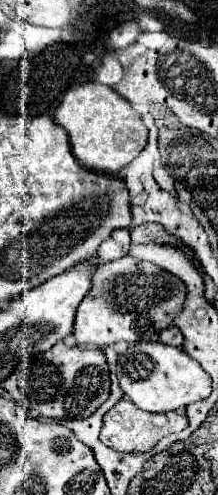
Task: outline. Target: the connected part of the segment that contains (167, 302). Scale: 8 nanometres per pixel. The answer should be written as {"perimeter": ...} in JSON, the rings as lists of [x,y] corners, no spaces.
{"perimeter":[[[131,256],[99,264],[91,276],[93,284],[77,308],[73,336],[81,346],[103,348],[115,342],[135,344],[147,336],[159,334],[171,326],[171,314],[177,316],[185,302],[185,286],[163,268]]]}

